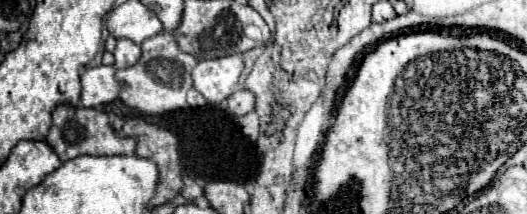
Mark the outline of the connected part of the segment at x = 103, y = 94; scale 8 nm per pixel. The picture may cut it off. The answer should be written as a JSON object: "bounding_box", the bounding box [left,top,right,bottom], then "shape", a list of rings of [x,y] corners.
{"bounding_box":[80,65,120,107],"shape":[[[106,65],[86,69],[80,75],[80,83],[82,83],[80,103],[84,107],[100,107],[112,103],[120,91],[120,83],[114,79],[114,73],[116,67],[106,67]]]}

